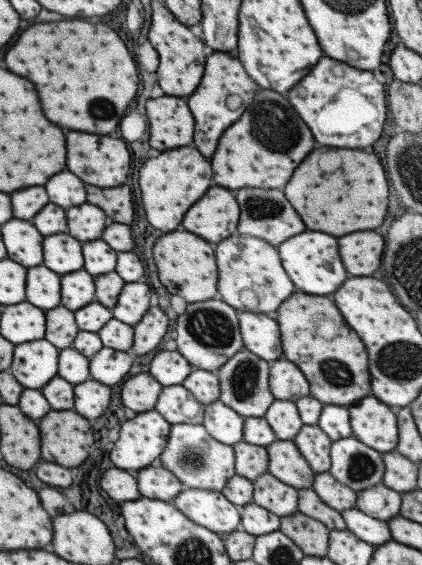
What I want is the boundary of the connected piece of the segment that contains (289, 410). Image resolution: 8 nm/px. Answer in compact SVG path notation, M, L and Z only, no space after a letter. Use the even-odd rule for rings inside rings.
M274 400L262 417L279 440L292 440L303 425L294 401L290 400Z

